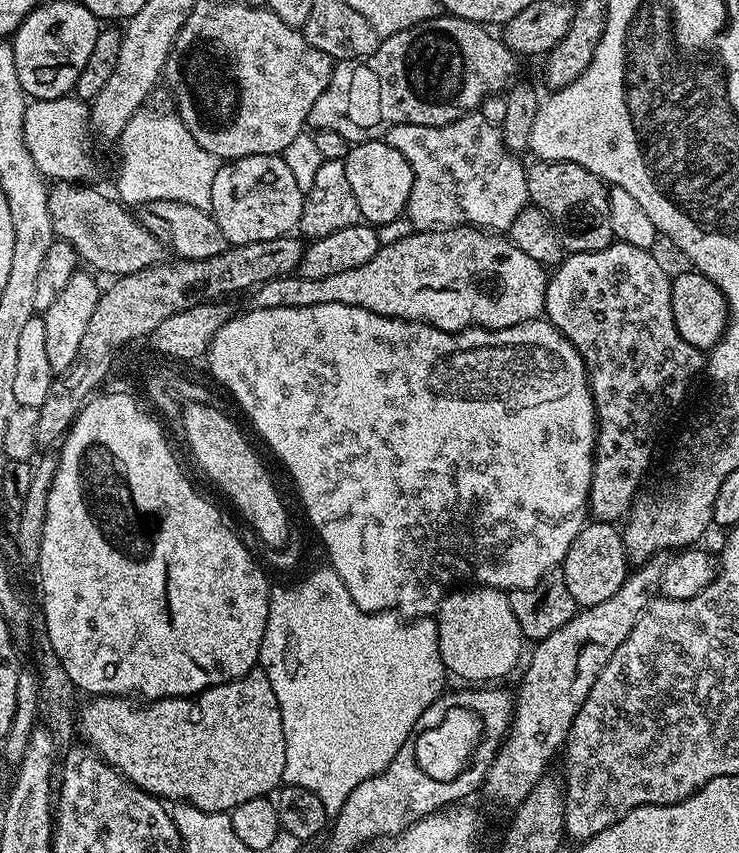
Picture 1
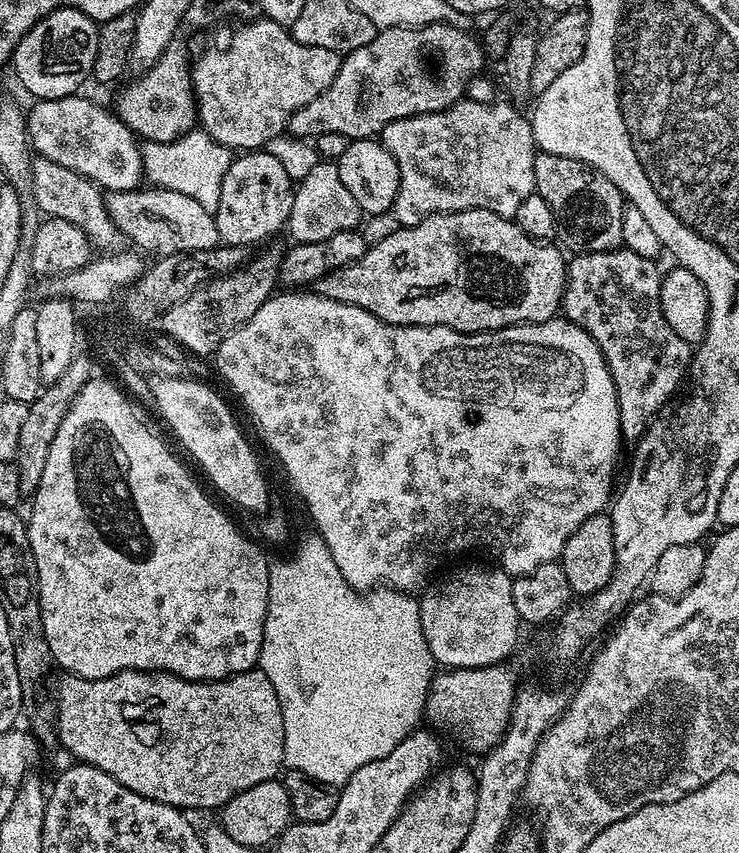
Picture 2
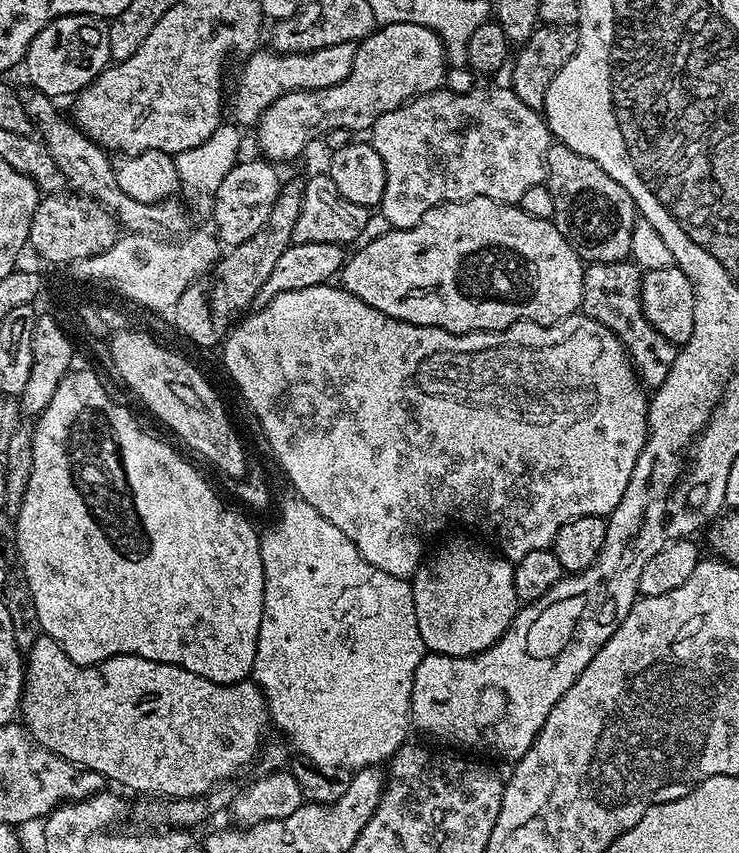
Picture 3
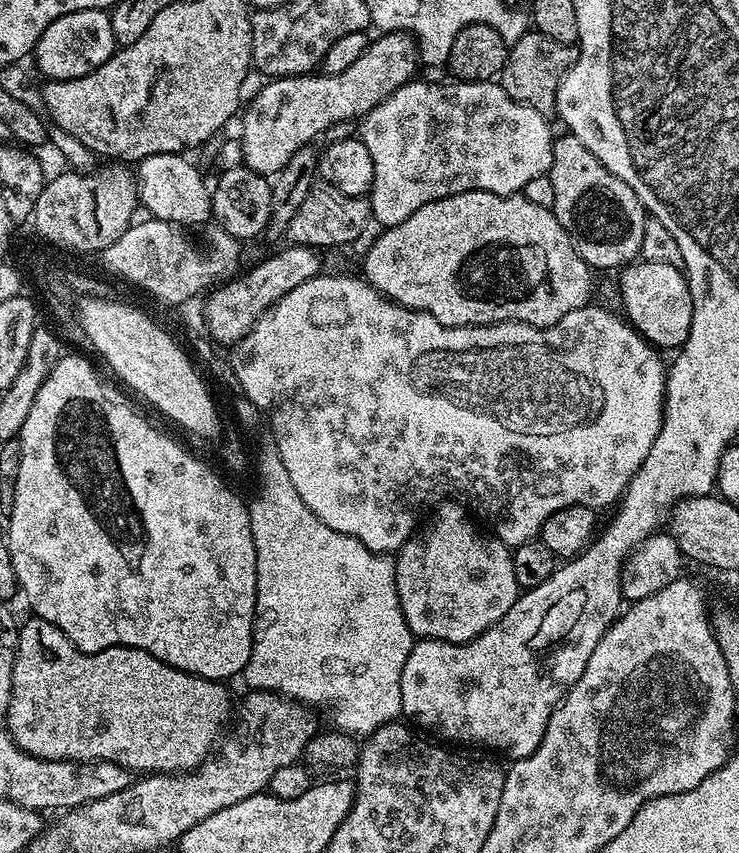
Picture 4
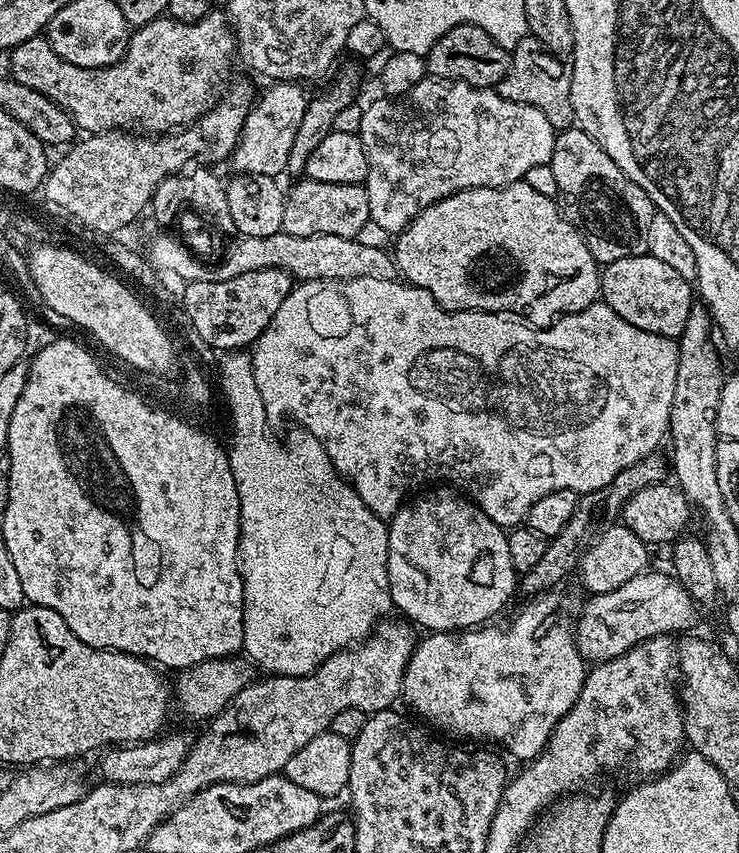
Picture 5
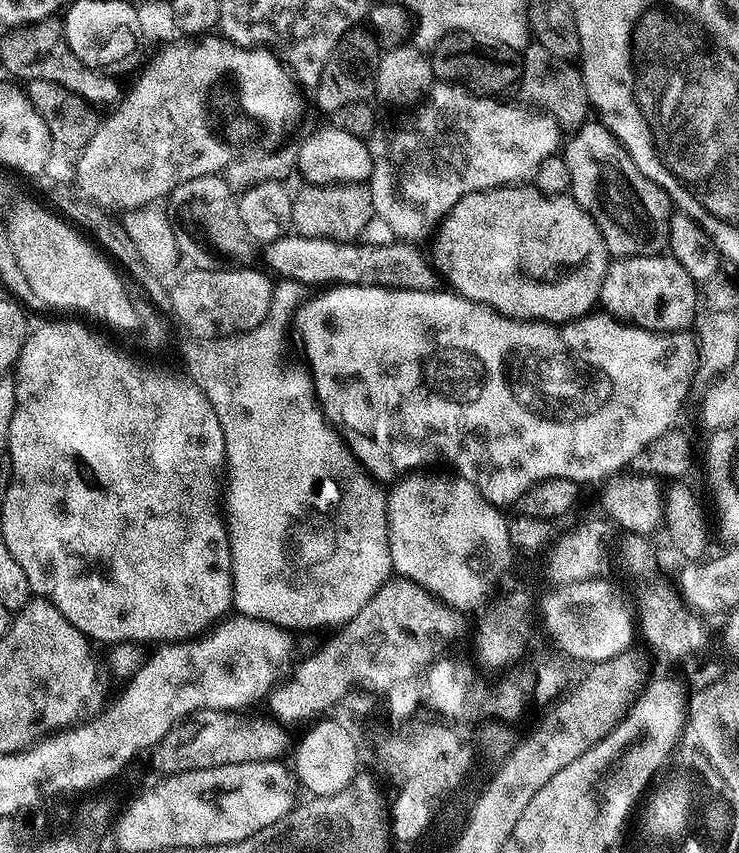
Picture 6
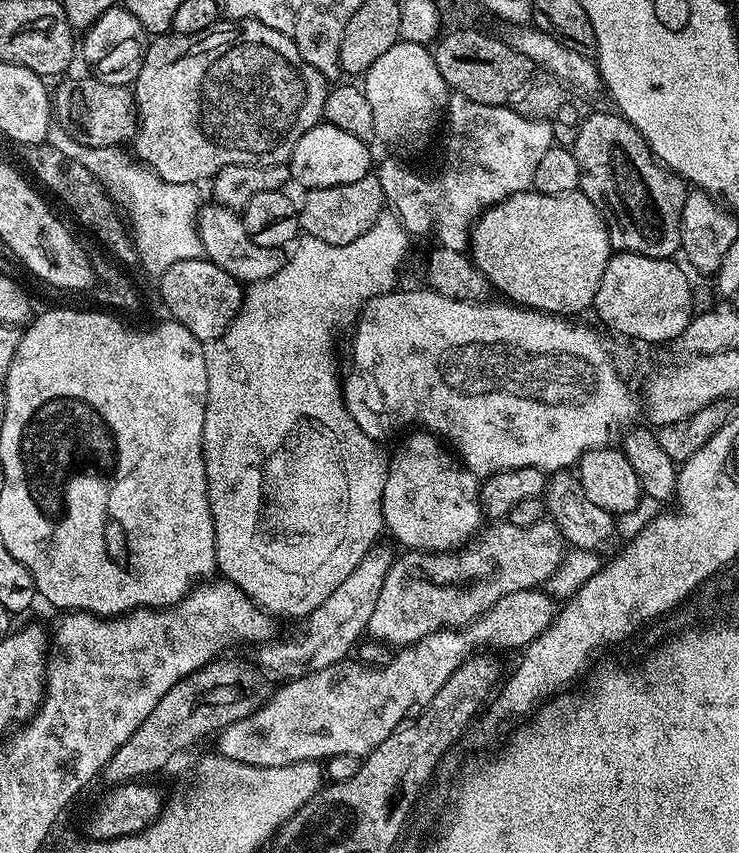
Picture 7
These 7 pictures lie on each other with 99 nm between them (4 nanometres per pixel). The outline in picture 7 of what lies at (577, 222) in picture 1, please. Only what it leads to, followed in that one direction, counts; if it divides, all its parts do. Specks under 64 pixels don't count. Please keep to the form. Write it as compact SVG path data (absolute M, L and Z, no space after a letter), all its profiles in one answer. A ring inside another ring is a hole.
M615 111L592 112L581 119L575 129L574 151L580 171L579 191L584 193L600 215L606 218L608 237L616 252L633 252L639 256L652 256L656 260L675 257L681 251L680 231L682 230L682 210L690 188L677 172L665 168L653 156L648 144L640 137L631 122Z

